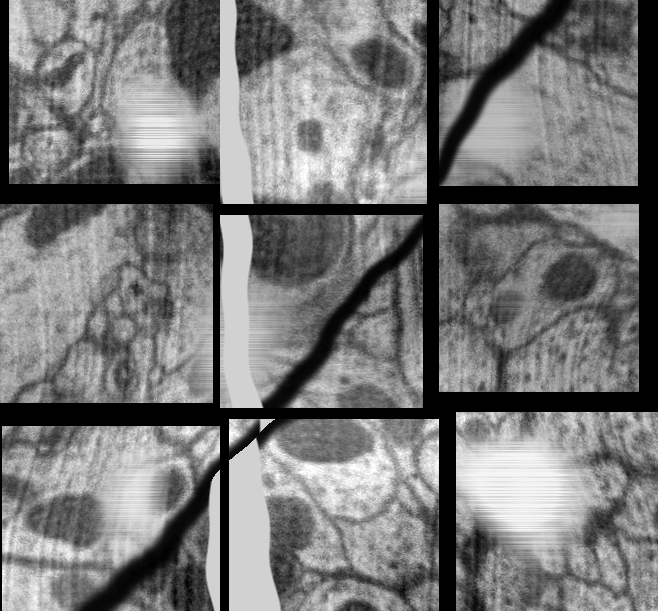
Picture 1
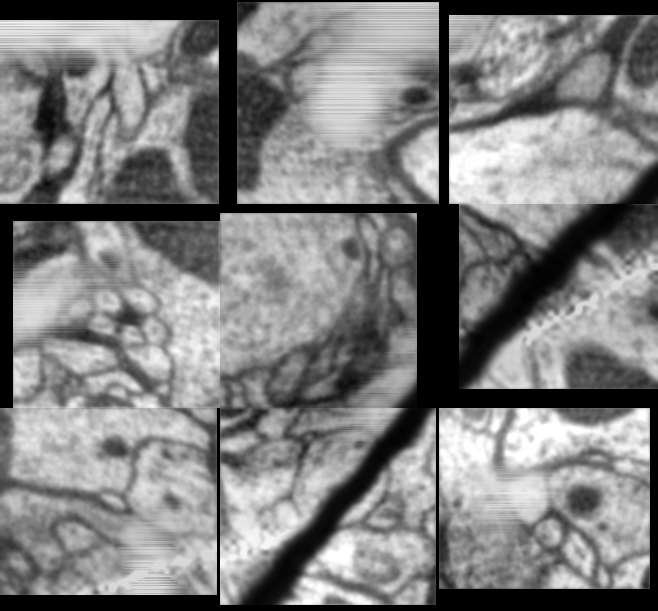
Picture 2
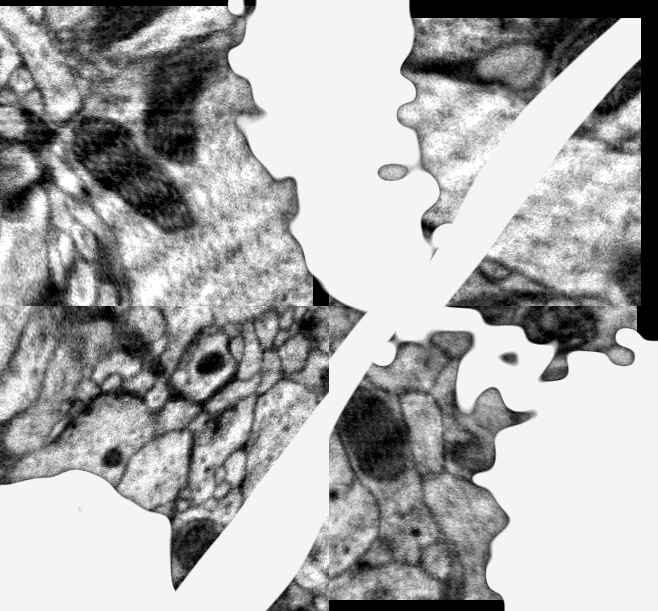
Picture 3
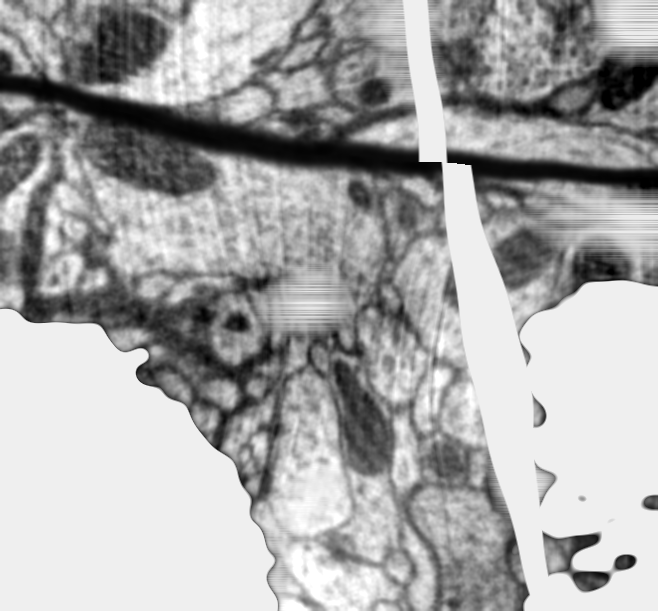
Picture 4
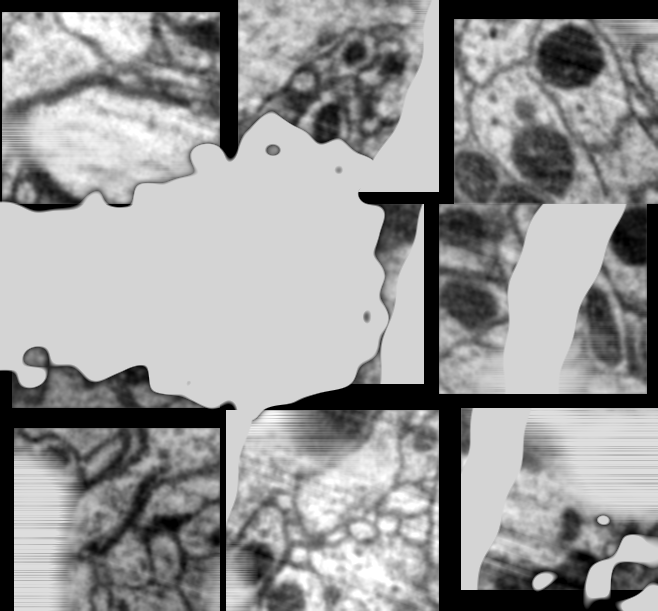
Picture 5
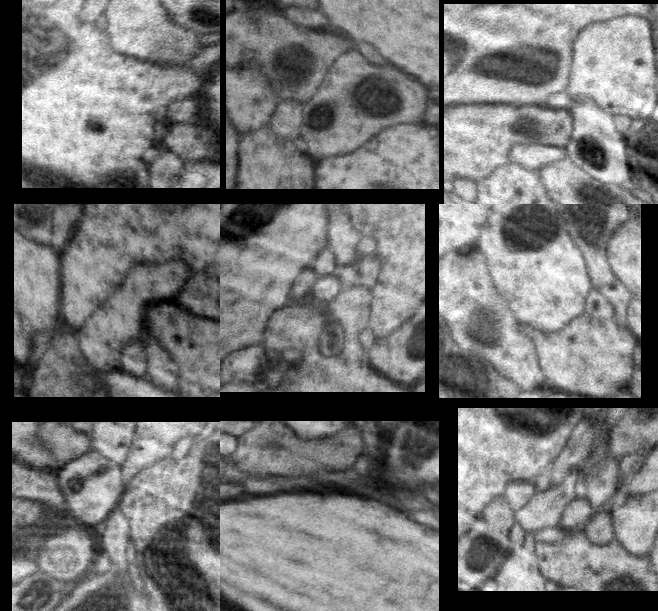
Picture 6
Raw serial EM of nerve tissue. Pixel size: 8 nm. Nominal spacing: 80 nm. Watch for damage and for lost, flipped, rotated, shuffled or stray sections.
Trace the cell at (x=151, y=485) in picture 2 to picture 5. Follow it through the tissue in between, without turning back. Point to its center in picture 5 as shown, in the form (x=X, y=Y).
(x=634, y=241)

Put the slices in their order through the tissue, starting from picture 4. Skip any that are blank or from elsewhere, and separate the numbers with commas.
4, 3, 2, 6, 1, 5

